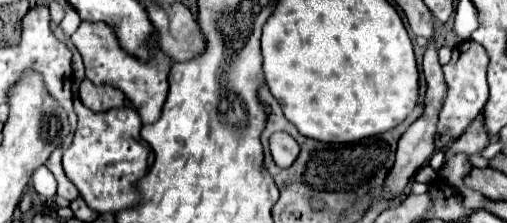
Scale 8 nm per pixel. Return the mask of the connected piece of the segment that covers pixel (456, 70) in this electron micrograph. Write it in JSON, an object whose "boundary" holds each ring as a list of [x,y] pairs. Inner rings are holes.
{"boundary":[[[476,41],[460,43],[454,53],[452,61],[444,65],[444,77],[448,83],[448,95],[444,99],[444,107],[440,111],[438,121],[438,133],[436,133],[436,149],[446,149],[458,135],[464,133],[466,125],[482,111],[484,103],[488,101],[488,83],[486,83],[486,67],[488,67],[488,55],[484,53],[484,47]]]}

